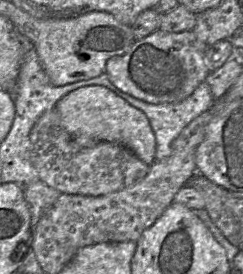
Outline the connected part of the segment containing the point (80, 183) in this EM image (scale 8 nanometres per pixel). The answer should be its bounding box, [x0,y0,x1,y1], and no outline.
[29,108,149,196]

